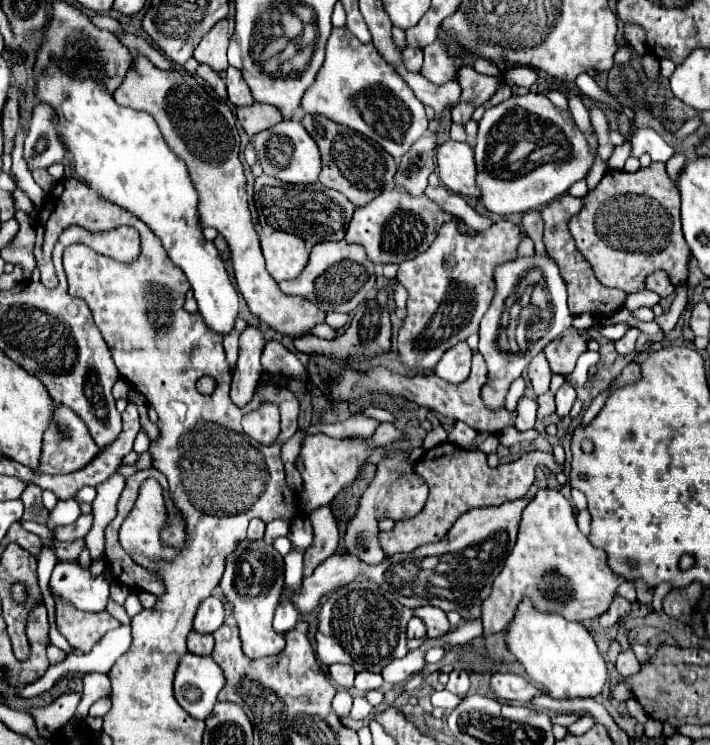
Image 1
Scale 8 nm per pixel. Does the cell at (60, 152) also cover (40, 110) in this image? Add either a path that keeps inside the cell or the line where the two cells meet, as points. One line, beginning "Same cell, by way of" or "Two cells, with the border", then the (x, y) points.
Same cell, by way of (50, 131)

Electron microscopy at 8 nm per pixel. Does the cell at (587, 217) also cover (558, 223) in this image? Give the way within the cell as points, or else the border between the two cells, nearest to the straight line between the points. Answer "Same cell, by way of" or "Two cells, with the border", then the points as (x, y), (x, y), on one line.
Two cells, with the border (582, 199), (582, 209), (570, 218), (568, 228), (572, 238), (575, 240), (578, 252), (591, 264), (594, 272)

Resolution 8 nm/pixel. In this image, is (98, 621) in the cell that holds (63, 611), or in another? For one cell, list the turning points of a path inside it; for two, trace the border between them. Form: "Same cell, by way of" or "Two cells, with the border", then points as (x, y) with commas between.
Same cell, by way of (79, 626)

